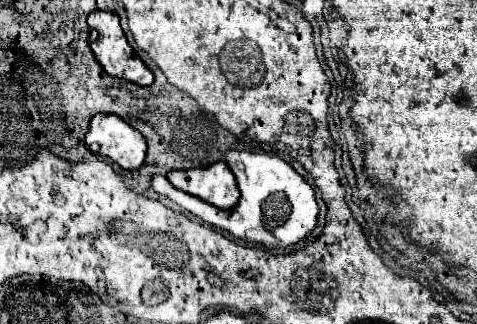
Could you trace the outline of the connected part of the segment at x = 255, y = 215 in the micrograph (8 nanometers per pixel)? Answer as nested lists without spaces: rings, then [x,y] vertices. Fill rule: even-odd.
[[[229,151],[225,155],[225,161],[233,173],[237,173],[237,183],[241,189],[239,203],[229,209],[221,211],[217,207],[209,207],[209,203],[201,203],[201,199],[193,199],[191,195],[185,195],[183,191],[177,191],[165,175],[153,177],[153,189],[167,197],[169,201],[177,203],[181,209],[189,211],[191,215],[199,217],[203,223],[223,229],[243,241],[255,241],[253,231],[261,231],[263,235],[271,235],[273,243],[281,249],[293,247],[307,239],[313,229],[317,227],[317,213],[319,205],[315,201],[315,191],[311,185],[297,173],[293,167],[283,161],[277,155],[267,153],[249,153],[249,151]]]

